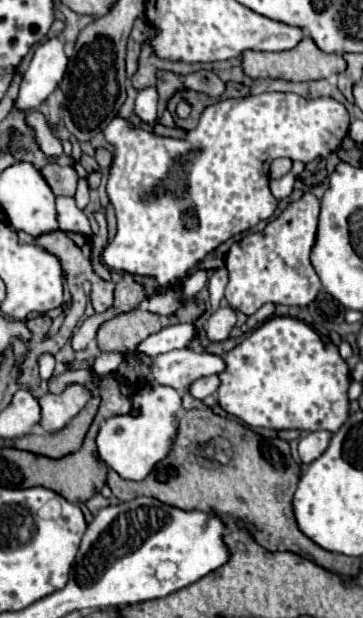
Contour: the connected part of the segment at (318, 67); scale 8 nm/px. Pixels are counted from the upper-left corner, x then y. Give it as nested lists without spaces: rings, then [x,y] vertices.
[[[305,35],[301,39],[301,43],[291,49],[291,51],[283,51],[283,53],[265,53],[265,51],[245,51],[241,55],[241,69],[247,77],[271,77],[271,79],[285,79],[285,81],[313,81],[313,79],[325,79],[331,73],[341,73],[345,71],[345,59],[341,55],[327,55],[323,51],[319,51],[319,47],[313,43],[313,39],[309,35]]]

